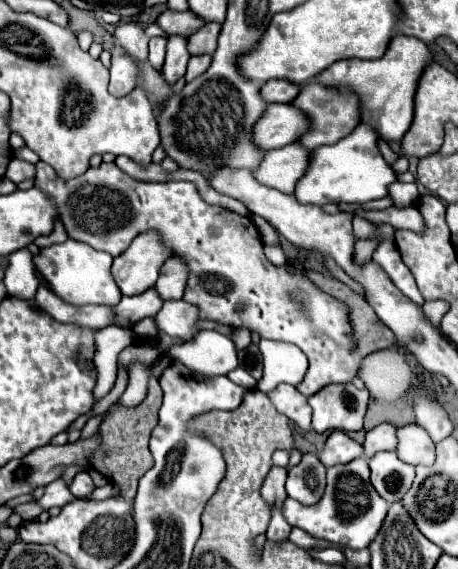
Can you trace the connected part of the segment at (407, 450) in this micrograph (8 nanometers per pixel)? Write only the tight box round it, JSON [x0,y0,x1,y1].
[396,424,434,466]

